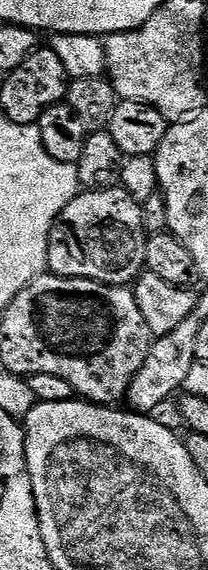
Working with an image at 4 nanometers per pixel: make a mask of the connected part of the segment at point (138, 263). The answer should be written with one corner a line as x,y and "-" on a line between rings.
122,186
80,191
60,216
57,235
47,254
50,271
72,280
96,280
112,286
138,281
147,262
149,239
149,232
143,229
143,208

